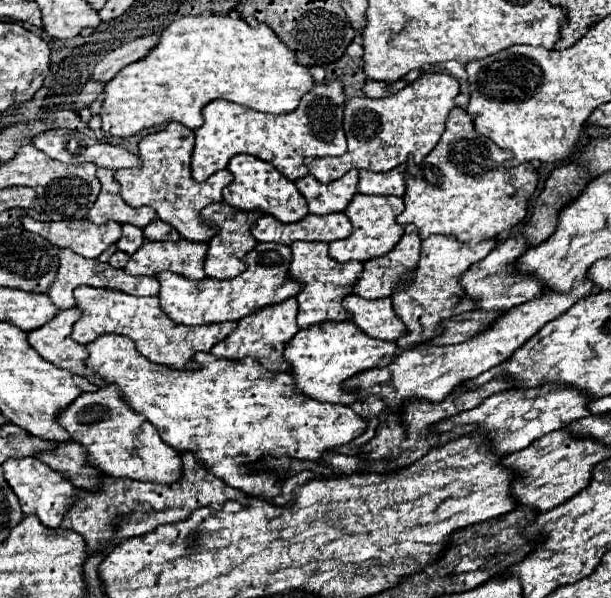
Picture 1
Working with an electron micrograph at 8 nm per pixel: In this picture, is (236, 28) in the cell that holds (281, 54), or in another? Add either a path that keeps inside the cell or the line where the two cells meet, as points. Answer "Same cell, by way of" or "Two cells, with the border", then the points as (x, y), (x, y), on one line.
Same cell, by way of (261, 40)

